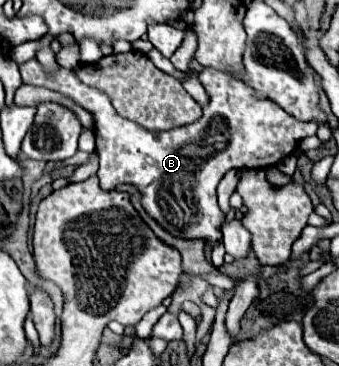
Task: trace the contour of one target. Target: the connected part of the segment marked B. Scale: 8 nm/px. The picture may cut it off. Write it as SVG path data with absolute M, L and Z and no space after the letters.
M31 59L19 69L23 83L59 91L95 115L97 155L101 159L97 175L103 191L113 191L119 185L135 185L141 193L143 209L165 231L181 239L203 239L211 249L221 241L221 223L225 219L225 213L217 205L217 185L223 175L229 169L273 167L285 155L293 153L301 139L317 133L315 123L291 119L275 103L255 99L233 75L211 67L199 73L199 81L209 95L209 103L201 107L199 121L171 131L149 131L123 119L103 91L81 83L75 73L63 67L57 73L45 73Z

